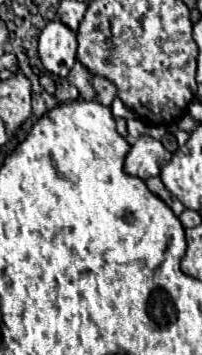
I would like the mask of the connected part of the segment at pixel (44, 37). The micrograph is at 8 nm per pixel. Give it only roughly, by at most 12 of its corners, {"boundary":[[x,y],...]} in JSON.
{"boundary":[[58,19],[40,33],[46,71],[66,77],[76,61],[76,33]]}

